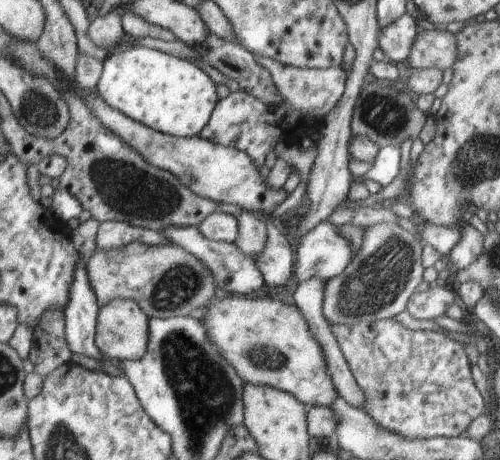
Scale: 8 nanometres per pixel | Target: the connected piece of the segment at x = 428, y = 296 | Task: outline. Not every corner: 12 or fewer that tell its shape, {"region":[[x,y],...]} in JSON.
{"region":[[426,287],[408,300],[417,320],[444,315],[455,291]]}

